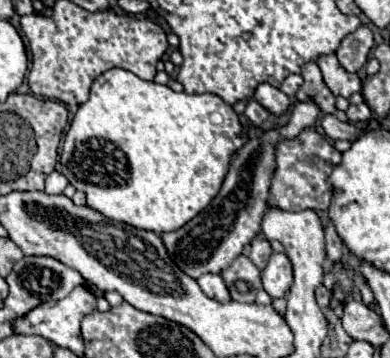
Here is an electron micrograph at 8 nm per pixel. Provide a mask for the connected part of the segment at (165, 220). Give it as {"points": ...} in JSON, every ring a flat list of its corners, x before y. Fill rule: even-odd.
{"points":[[110,69,96,77,88,101,78,107,70,123,60,151,60,173,70,185,84,191,86,205,106,219,160,235,186,225,216,197,224,173,228,173,232,153,246,141,240,137,242,131,234,109,212,93,176,93,166,85,144,81,132,71]]}

